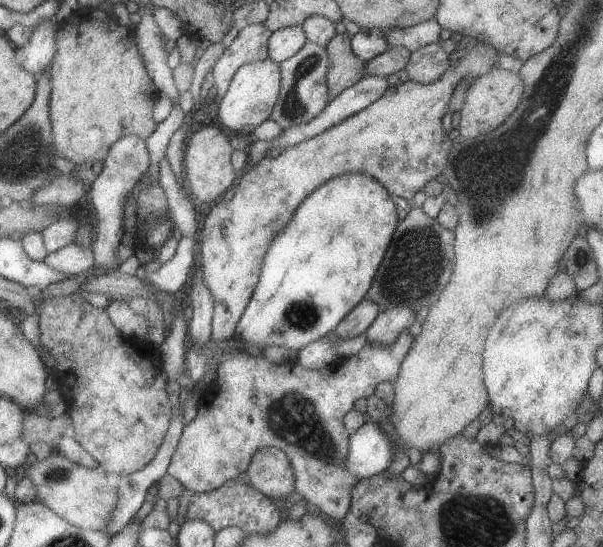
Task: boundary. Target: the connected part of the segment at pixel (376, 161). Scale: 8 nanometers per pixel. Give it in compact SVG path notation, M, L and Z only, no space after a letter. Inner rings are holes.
M478 43L472 47L467 46L466 54L458 61L458 65L454 69L447 68L438 81L422 85L409 79L399 85L388 87L382 97L358 113L310 139L283 149L277 157L264 156L242 175L229 201L218 199L211 205L203 227L197 234L200 244L200 259L197 262L213 299L210 342L213 343L215 349L218 342L221 343L222 340L234 337L236 324L256 287L261 265L271 241L291 220L298 204L302 203L302 200L319 185L322 185L322 182L345 173L365 173L379 181L390 196L395 195L407 200L420 191L428 180L436 175L442 175L448 151L451 148L452 134L448 134L442 128L440 120L447 113L453 87L462 76L476 79L483 72L498 65L495 52L492 46L484 43Z

